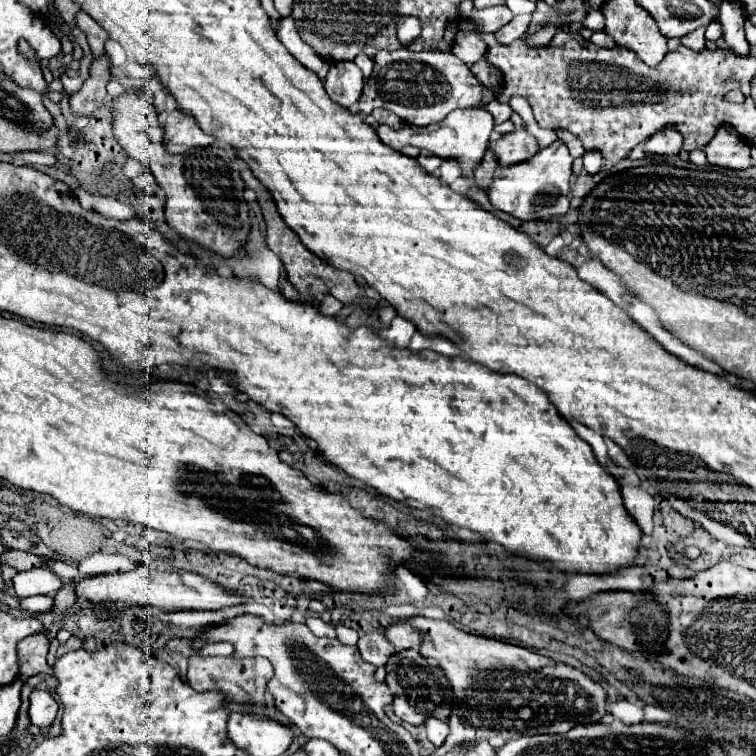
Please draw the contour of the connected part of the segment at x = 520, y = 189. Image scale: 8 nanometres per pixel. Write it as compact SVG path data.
M559 140L551 146L539 150L537 156L529 158L529 162L521 162L517 166L497 168L493 182L485 188L489 202L493 208L507 212L513 218L519 218L523 222L529 220L553 220L561 218L569 210L569 178L571 178L571 154L567 146L563 146Z

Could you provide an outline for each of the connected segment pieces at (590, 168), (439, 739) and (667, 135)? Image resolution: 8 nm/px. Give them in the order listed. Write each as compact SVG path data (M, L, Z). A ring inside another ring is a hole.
M585 152L583 154L583 164L585 164L587 174L597 174L603 168L603 158L597 152Z
M429 718L429 722L425 722L425 730L427 730L427 736L429 740L433 742L435 748L443 746L447 734L449 734L449 726L437 718Z
M665 128L649 138L649 142L643 146L643 152L647 156L677 156L681 152L681 146L681 134Z

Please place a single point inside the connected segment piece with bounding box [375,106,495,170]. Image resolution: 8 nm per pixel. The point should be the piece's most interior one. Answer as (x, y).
(464, 135)

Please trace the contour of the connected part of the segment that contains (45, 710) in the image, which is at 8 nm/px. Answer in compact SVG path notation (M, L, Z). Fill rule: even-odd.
M33 690L31 692L31 708L29 718L39 728L49 728L57 716L57 702L49 690Z

